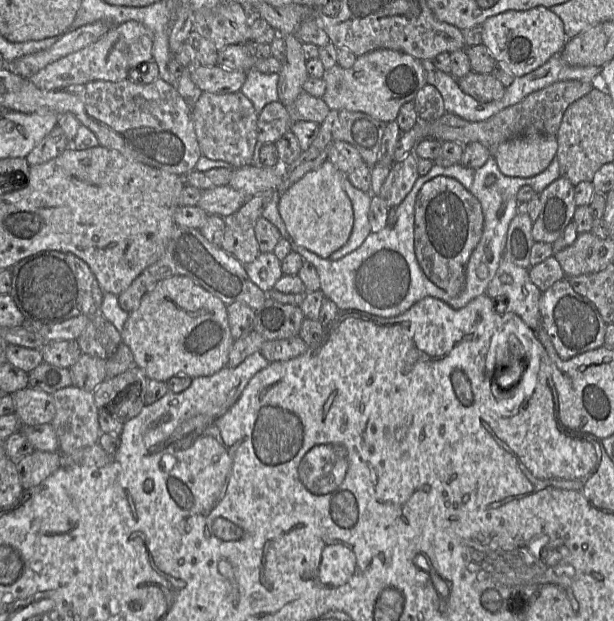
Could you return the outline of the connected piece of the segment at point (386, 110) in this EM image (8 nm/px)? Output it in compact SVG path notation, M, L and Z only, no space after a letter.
M379 49L359 56L350 69L336 64L325 71L323 79L326 91L322 99L330 110L363 112L385 123L396 121L400 108L413 102L417 93L428 84L421 61L390 49Z

